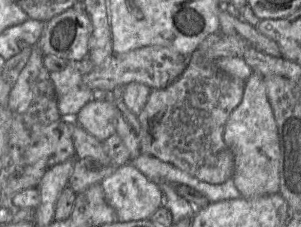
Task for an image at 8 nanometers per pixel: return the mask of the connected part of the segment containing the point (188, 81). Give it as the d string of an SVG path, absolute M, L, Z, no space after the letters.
M220 32L207 35L187 57L187 66L181 76L164 89L151 90L145 106L138 114L141 154L169 163L210 184L222 184L232 179L234 174L234 156L224 142L224 128L231 112L240 104L245 87L244 80L224 73L215 65L215 60L207 56L208 49L217 43L222 35Z

